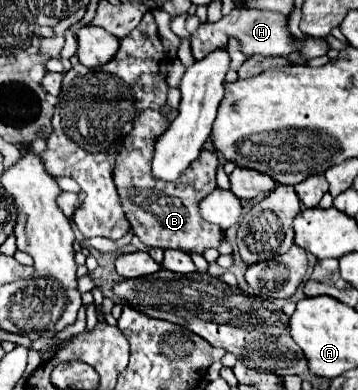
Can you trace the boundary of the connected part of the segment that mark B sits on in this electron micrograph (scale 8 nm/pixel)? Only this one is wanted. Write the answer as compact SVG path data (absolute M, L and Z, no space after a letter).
M143 111L135 123L133 131L123 141L123 149L117 157L115 165L115 185L125 209L125 215L135 231L135 235L147 247L161 247L161 249L181 249L185 253L203 253L209 247L219 247L225 239L225 233L217 227L207 223L199 215L197 203L209 195L217 183L217 155L213 151L201 151L199 159L193 161L191 167L183 171L177 183L165 183L151 177L151 157L153 157L153 143L155 139L167 129L165 115L157 111Z

